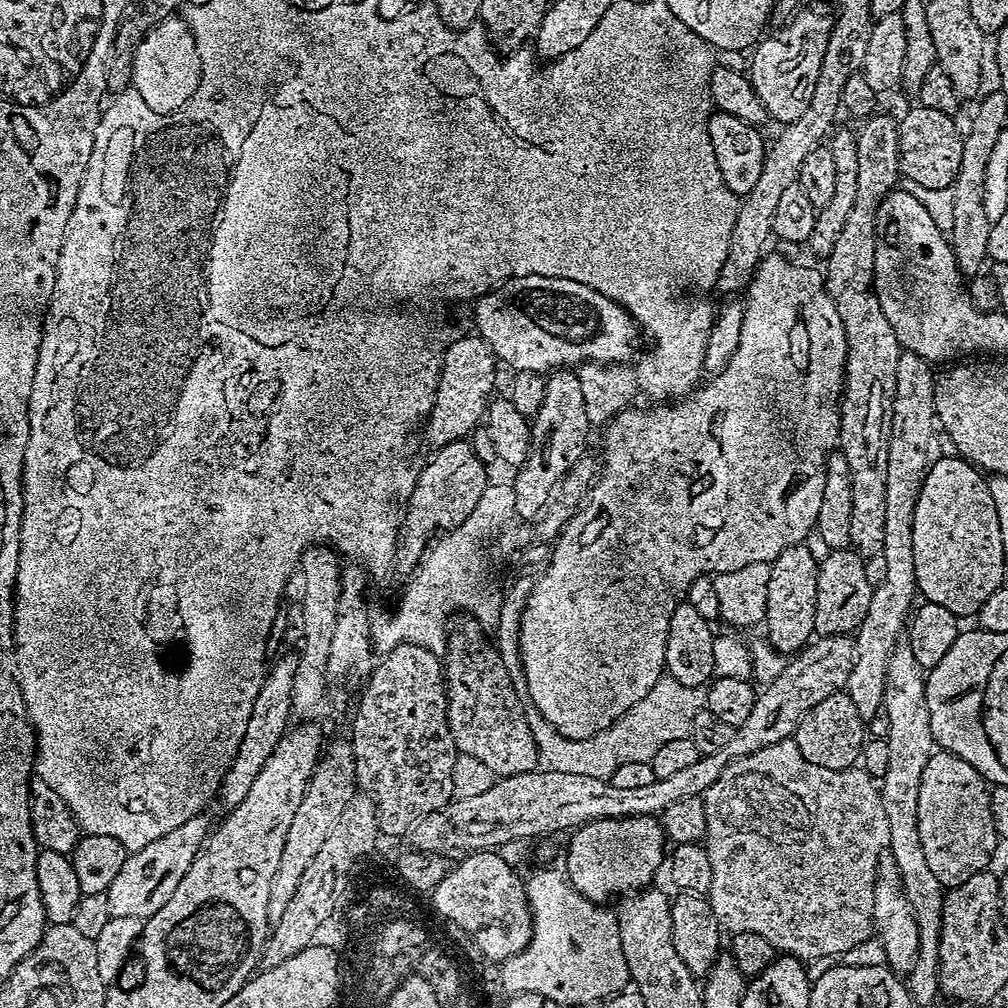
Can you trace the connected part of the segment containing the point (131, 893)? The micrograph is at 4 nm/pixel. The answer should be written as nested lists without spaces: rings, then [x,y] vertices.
[[[201,814],[182,822],[178,830],[170,830],[170,834],[162,834],[162,838],[154,838],[150,846],[142,846],[142,850],[128,853],[126,862],[122,862],[122,870],[114,877],[108,887],[108,901],[110,902],[110,914],[114,918],[138,918],[146,921],[170,899],[170,894],[182,882],[186,870],[194,862],[198,850],[208,839],[210,823],[207,815]]]

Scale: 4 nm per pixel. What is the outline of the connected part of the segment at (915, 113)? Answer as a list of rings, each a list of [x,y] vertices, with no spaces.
[[[913,106],[903,117],[899,117],[900,137],[898,146],[900,147],[900,170],[904,180],[918,182],[918,186],[930,186],[930,190],[939,188],[951,188],[956,183],[958,166],[962,166],[962,146],[964,138],[961,129],[956,129],[953,117],[942,110],[930,110]]]

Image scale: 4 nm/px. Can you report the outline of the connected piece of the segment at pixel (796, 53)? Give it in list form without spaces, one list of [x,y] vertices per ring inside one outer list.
[[[807,6],[793,11],[789,16],[792,17],[773,36],[765,35],[751,53],[752,89],[769,117],[773,121],[776,119],[780,126],[802,118],[806,106],[810,106],[810,94],[814,94],[814,85],[818,82],[818,70],[822,66],[822,54],[826,54],[826,42],[830,42],[833,22],[829,13],[827,16]]]

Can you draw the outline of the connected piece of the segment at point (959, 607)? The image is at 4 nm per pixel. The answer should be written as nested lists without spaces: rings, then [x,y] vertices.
[[[959,454],[933,459],[928,466],[917,506],[914,507],[913,548],[916,586],[919,595],[929,604],[948,606],[957,614],[975,613],[1005,583],[1002,526],[998,520],[998,510],[988,489],[985,473],[971,460]]]

